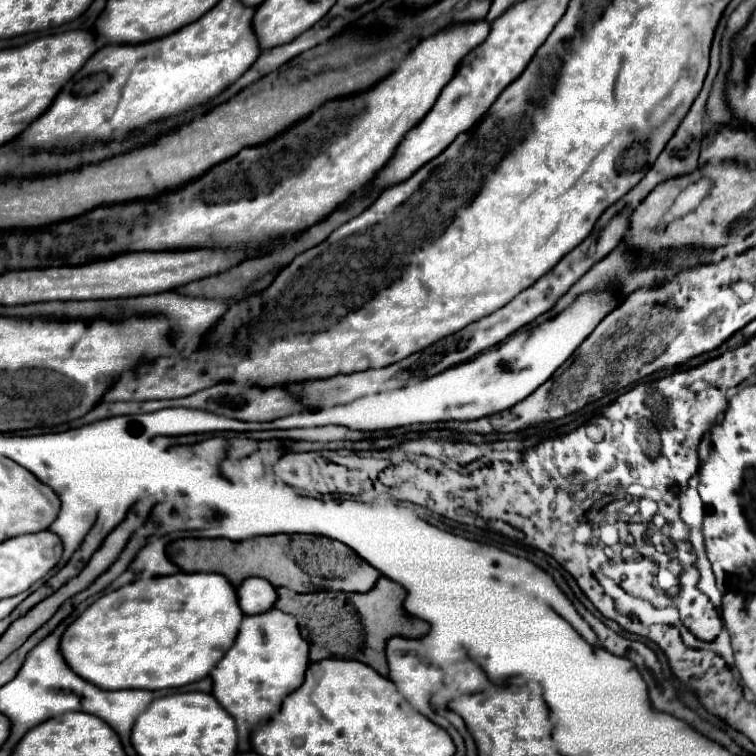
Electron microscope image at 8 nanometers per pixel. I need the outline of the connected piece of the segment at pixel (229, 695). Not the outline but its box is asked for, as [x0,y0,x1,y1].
[211,609,309,753]

